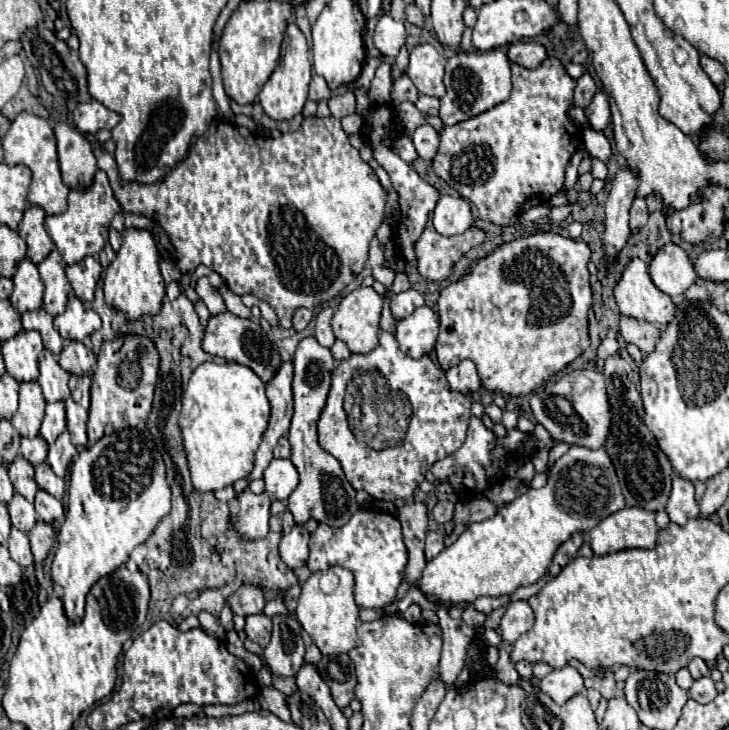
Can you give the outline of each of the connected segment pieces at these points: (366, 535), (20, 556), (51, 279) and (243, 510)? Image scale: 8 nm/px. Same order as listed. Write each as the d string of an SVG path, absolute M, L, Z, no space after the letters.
M360 508L342 528L318 524L316 532L310 538L310 558L306 566L312 572L326 570L330 566L350 568L356 580L356 604L360 608L384 608L396 598L396 588L402 582L406 560L408 550L404 546L400 522L396 516Z
M12 526L12 534L8 540L8 550L10 550L10 558L14 558L14 562L18 562L22 568L32 566L32 552L30 552L30 542L28 542L28 534L20 532L18 528Z
M52 250L50 256L38 264L42 282L44 282L44 310L50 316L62 314L68 302L70 284L64 274L64 260L58 250Z
M249 488L237 494L239 512L230 516L234 532L242 540L260 540L268 534L270 498L266 492L252 494Z

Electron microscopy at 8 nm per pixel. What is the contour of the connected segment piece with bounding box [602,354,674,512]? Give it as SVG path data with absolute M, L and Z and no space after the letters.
M618 354L606 358L606 366L602 370L606 378L606 388L608 388L608 398L612 406L612 432L606 442L606 452L610 454L622 494L626 498L628 506L640 506L650 512L658 512L666 508L666 502L670 498L670 488L672 488L672 474L674 468L664 456L664 452L658 448L656 438L644 424L644 406L642 398L636 388L636 374L632 366Z

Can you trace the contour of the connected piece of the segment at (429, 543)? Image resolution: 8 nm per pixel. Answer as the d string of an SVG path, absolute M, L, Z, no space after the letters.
M428 532L426 536L426 558L432 560L434 556L438 556L444 548L444 536L440 532Z

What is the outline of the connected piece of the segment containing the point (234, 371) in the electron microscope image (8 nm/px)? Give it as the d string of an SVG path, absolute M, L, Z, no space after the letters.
M204 362L200 364L186 386L182 396L182 414L180 414L180 430L184 438L184 450L188 458L188 466L192 472L192 482L198 492L214 492L224 486L234 484L240 478L246 478L254 468L254 454L266 432L270 418L270 402L264 392L264 382L254 374L248 366L236 362Z

